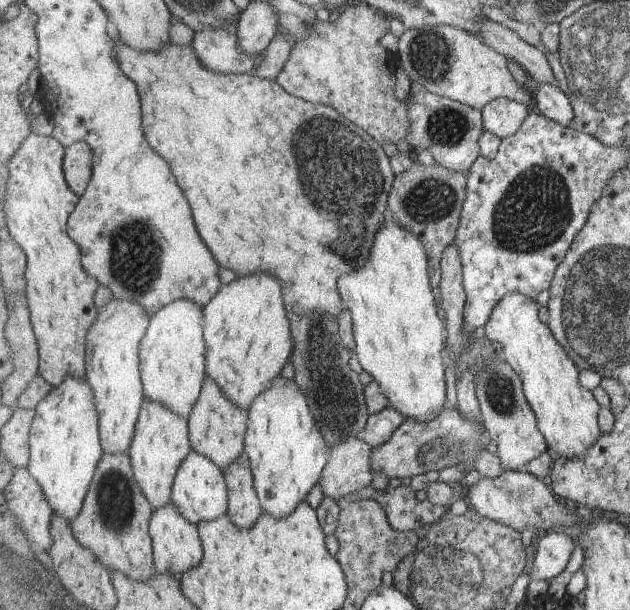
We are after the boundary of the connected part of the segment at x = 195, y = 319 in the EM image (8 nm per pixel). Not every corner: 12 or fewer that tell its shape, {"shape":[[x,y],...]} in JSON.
{"shape":[[163,307],[142,339],[145,397],[188,418],[208,376],[205,307]]}

